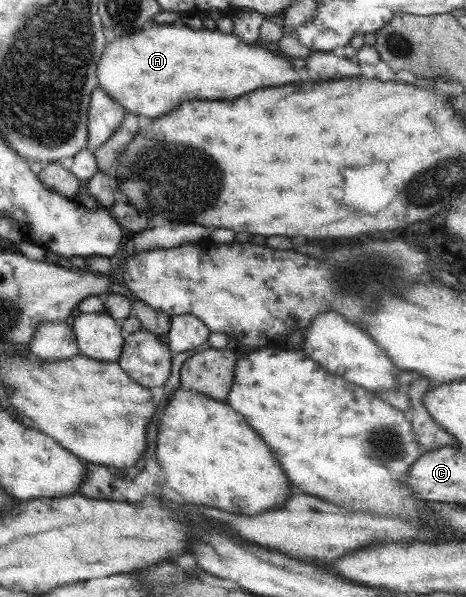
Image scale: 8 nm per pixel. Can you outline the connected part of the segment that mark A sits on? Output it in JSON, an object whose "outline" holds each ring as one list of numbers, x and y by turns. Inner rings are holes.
{"outline":[[157,25,149,27,147,31,139,31,129,37,121,37,109,43,97,63,97,79,99,87,114,102,119,103,126,113,141,117,159,117,171,107,177,107,181,101,191,99,235,99,243,93,249,93,263,87,281,87,283,85,300,85,304,83,295,68,291,66,292,59,280,53,272,53,269,49,259,45,247,45,238,41,231,34,207,29,189,29,189,27,171,27,171,25]]}

